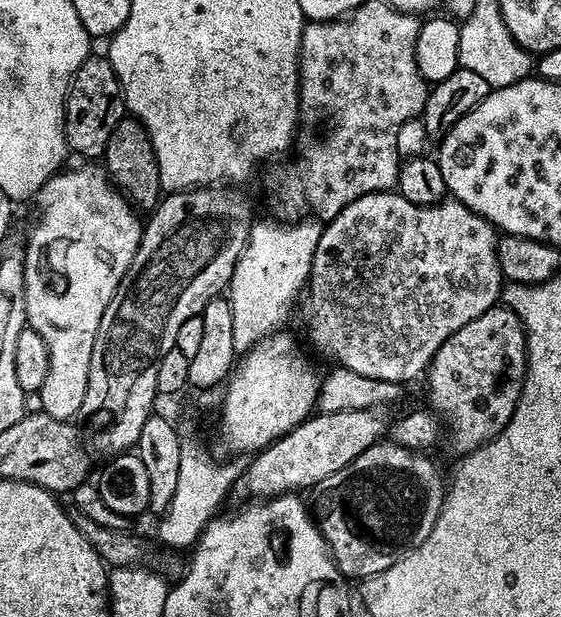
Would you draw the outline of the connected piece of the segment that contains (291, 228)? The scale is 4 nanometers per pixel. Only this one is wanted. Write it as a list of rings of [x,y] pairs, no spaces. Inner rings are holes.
[[[300,220],[298,223],[280,223],[275,221],[263,221],[252,224],[251,240],[241,251],[237,259],[237,267],[231,276],[229,286],[229,300],[233,311],[233,343],[236,350],[246,351],[254,347],[259,341],[270,337],[272,333],[280,332],[291,313],[291,304],[295,301],[295,295],[304,290],[310,276],[313,255],[317,251],[317,243],[323,234],[323,225],[312,223],[310,220]]]

